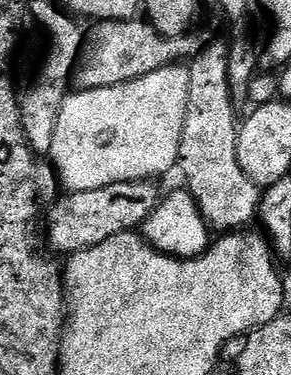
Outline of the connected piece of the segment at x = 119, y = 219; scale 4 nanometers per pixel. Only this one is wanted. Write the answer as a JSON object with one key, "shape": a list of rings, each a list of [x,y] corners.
{"shape":[[[138,179],[101,189],[60,194],[45,216],[46,246],[52,252],[60,251],[60,256],[66,257],[81,249],[93,249],[93,245],[101,245],[101,241],[109,241],[109,237],[117,237],[117,233],[142,228],[143,222],[161,202],[161,191],[155,186],[154,182]]]}

